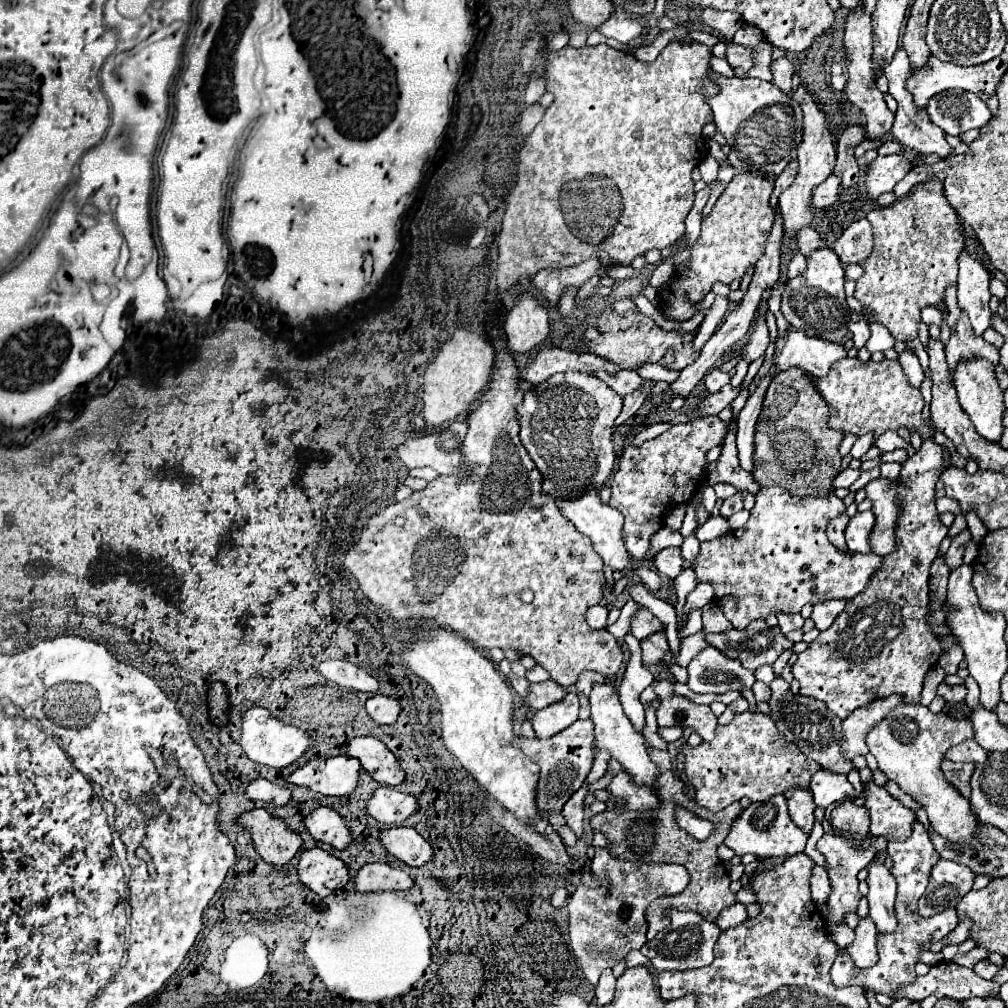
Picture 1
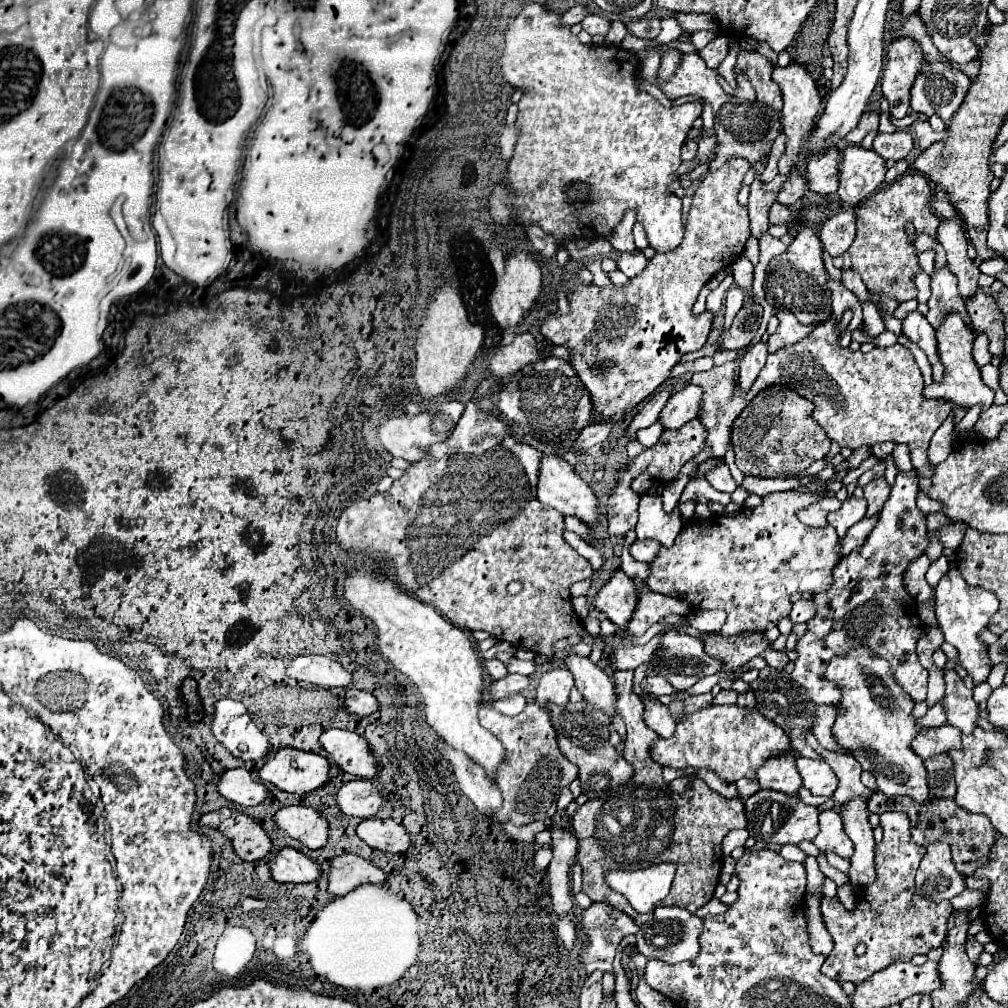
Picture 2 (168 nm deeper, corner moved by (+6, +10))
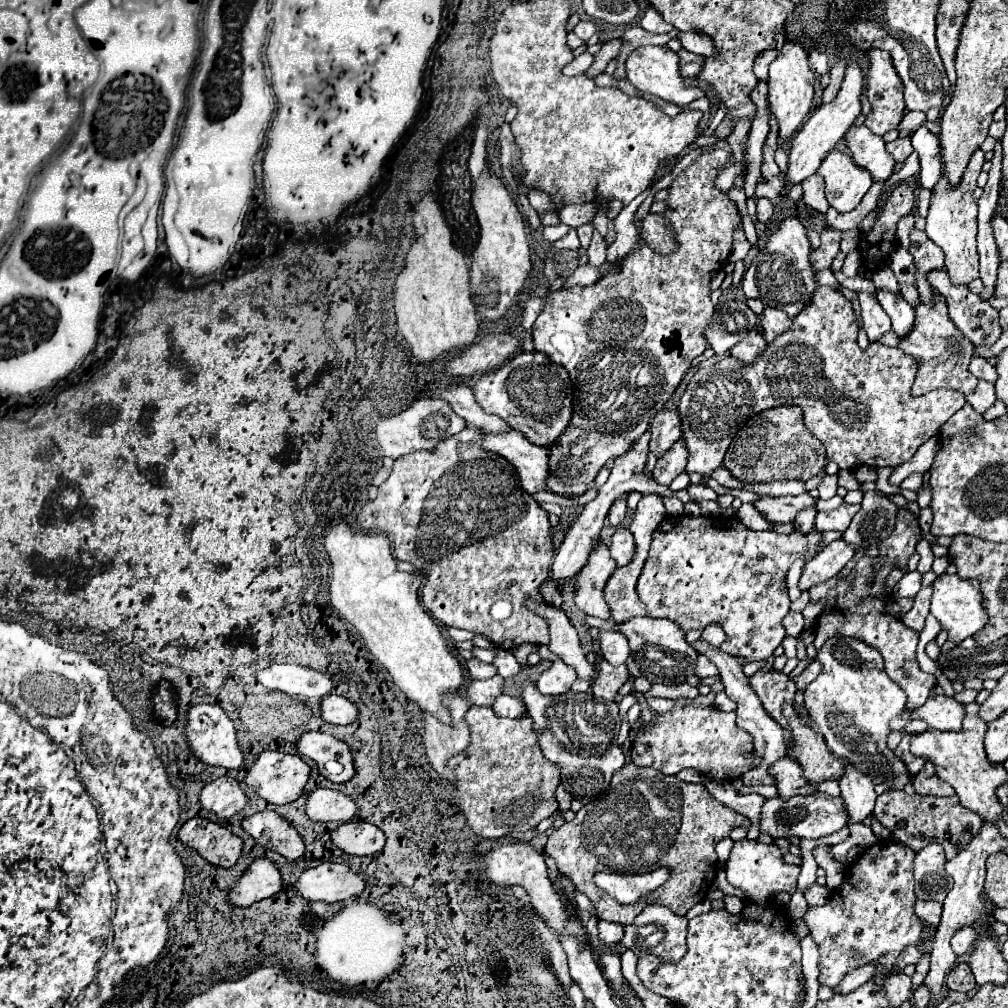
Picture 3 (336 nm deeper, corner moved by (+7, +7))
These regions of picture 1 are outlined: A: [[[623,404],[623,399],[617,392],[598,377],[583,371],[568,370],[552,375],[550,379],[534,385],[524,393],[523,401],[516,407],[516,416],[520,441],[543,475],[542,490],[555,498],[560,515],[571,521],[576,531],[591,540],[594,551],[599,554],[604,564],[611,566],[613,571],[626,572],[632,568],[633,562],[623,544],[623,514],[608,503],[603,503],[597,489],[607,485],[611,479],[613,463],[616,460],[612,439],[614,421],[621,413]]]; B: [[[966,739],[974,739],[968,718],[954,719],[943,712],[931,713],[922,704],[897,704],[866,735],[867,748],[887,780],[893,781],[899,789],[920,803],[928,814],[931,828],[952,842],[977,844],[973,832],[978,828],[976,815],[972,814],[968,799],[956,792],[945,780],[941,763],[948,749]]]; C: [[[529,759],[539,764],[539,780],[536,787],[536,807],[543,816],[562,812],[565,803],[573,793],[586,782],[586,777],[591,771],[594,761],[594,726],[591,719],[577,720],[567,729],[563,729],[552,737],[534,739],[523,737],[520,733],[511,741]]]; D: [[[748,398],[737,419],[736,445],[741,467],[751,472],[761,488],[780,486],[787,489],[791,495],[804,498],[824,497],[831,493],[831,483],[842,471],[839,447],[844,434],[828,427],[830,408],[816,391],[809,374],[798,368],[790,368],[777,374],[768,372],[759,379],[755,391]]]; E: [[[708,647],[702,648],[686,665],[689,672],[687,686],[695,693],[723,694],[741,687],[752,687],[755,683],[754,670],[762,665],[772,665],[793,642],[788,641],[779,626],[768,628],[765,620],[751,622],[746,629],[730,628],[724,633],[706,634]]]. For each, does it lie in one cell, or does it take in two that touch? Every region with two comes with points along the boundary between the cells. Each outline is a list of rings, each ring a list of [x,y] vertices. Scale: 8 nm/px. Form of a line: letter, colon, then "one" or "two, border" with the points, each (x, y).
A: two, border (596, 488), (591, 487), (574, 497), (558, 498), (556, 500)
B: one
C: one
D: two, border (774, 374), (765, 391), (760, 413), (754, 424), (753, 467), (751, 473)
E: two, border (708, 646), (714, 646), (729, 658), (738, 660), (745, 667), (753, 671)

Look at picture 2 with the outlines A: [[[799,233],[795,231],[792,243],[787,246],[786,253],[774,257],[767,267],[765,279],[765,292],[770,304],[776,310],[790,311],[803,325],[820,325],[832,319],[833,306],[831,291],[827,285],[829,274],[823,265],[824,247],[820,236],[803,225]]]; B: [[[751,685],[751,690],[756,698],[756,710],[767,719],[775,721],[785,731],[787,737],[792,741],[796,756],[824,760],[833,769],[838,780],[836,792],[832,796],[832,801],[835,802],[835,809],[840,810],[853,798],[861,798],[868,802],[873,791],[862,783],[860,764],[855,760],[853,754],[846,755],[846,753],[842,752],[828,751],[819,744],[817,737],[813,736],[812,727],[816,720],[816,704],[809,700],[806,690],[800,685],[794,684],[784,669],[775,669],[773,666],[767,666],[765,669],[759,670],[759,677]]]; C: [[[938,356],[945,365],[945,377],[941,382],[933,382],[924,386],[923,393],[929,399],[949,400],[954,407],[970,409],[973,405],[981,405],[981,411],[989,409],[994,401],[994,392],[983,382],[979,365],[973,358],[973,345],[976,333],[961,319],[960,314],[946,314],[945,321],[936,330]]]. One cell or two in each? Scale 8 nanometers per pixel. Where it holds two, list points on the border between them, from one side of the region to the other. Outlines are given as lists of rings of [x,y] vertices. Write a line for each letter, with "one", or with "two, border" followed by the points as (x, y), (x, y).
A: one
B: two, border (811, 732), (805, 736), (806, 742), (822, 759)
C: one

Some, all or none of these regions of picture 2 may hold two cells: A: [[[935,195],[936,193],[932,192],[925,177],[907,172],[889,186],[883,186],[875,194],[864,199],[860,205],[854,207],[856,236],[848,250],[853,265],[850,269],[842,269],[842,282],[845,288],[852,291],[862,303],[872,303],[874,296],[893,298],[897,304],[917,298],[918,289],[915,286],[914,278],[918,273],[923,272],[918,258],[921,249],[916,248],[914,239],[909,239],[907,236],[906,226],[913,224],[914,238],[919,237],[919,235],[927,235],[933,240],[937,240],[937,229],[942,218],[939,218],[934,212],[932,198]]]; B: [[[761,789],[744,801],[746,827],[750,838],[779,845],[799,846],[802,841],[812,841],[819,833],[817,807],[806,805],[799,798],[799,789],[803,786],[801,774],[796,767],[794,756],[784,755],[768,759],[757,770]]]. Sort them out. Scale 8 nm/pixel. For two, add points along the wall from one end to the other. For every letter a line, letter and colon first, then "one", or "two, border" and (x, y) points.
A: two, border (851, 268), (860, 276), (865, 287), (873, 296)
B: two, border (761, 788), (779, 790), (788, 796), (798, 798)

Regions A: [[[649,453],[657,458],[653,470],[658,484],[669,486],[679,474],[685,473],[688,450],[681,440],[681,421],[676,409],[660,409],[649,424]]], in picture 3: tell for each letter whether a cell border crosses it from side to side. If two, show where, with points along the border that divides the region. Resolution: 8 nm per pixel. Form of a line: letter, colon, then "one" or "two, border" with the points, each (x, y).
A: two, border (680, 439), (677, 439), (657, 458)

